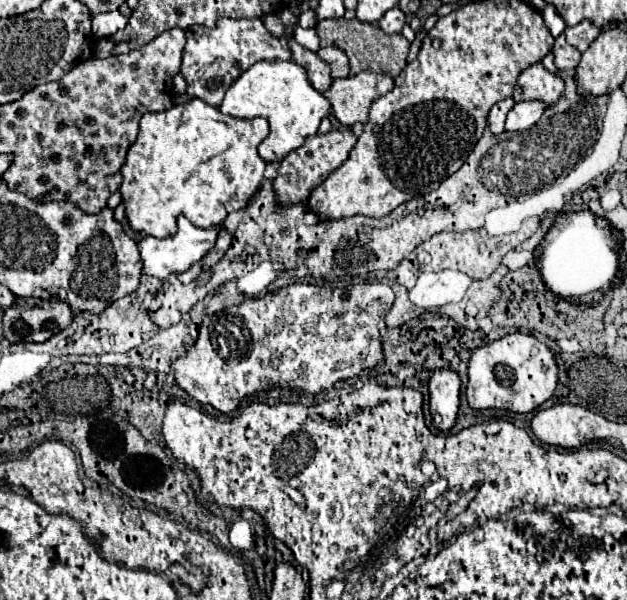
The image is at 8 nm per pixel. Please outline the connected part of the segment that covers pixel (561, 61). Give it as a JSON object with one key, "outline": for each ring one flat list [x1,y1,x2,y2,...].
{"outline":[[560,34,556,40,554,40,554,46,552,46,552,54,554,54,554,64,558,70,570,70,570,68,576,68,576,64,580,62,580,52,576,48,572,48,564,34]]}

